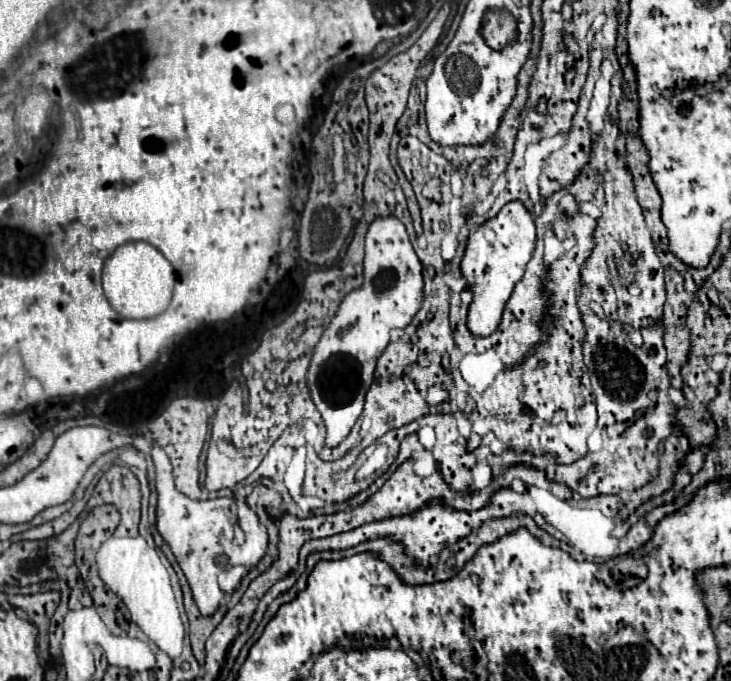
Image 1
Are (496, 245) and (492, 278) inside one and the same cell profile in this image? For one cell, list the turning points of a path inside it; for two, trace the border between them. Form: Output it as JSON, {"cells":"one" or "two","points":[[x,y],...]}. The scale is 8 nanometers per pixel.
{"cells":"one","points":[[494,276]]}

